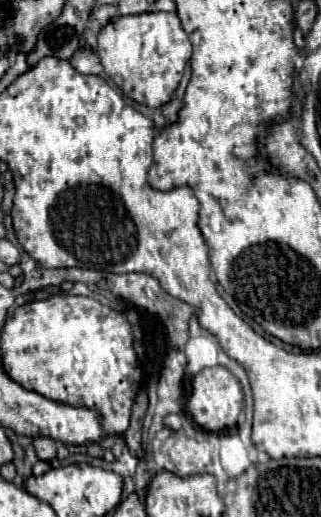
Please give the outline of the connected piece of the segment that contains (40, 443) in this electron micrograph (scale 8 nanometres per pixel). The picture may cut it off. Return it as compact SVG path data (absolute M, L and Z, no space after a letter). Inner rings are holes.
M40 436L40 438L34 438L34 450L36 450L36 456L40 458L40 460L54 460L56 458L56 442L52 440L52 438L44 438L44 436Z

